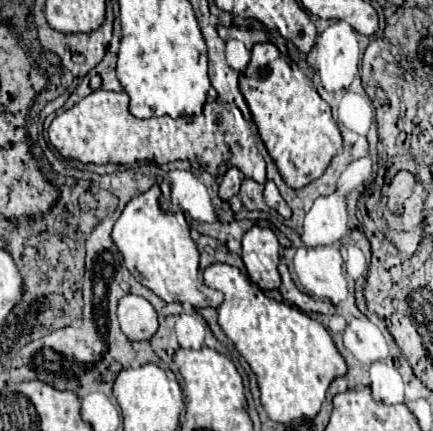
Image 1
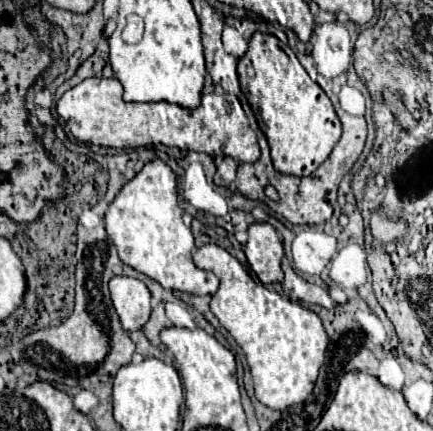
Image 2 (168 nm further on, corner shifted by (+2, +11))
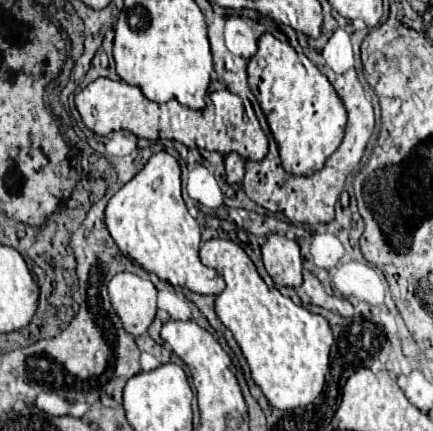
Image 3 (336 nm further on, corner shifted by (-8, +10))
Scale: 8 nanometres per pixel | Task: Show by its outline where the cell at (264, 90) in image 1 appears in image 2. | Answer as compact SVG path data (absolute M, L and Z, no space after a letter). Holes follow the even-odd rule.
M253 33L253 37L249 39L247 53L239 59L237 73L241 81L241 91L245 93L257 117L257 123L269 141L275 169L283 175L297 175L297 177L311 175L329 157L329 153L333 151L335 143L341 137L339 117L325 91L307 75L299 59L291 51L285 51L281 41L269 33Z

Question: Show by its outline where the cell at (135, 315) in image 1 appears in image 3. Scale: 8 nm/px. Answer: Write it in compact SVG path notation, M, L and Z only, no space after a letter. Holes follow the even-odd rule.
M119 272L111 278L107 292L111 306L121 318L125 330L131 336L145 334L157 310L157 290L153 282L131 272Z

